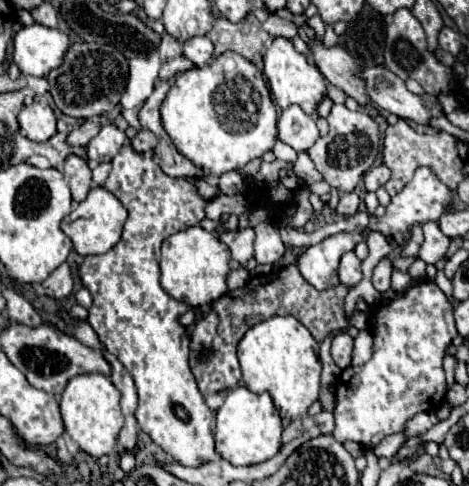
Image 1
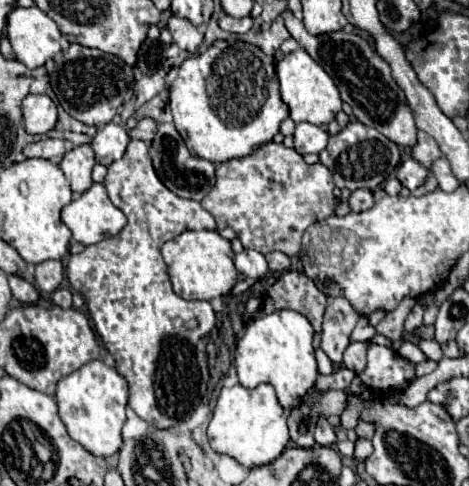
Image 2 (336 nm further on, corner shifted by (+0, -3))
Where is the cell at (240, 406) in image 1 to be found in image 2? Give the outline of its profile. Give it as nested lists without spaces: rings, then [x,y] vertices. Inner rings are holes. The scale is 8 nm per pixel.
[[[242,385],[222,387],[218,403],[214,407],[214,417],[208,425],[210,445],[216,453],[234,457],[240,465],[252,469],[268,465],[274,461],[290,443],[286,415],[276,399],[272,385],[258,385],[256,389],[246,389]]]

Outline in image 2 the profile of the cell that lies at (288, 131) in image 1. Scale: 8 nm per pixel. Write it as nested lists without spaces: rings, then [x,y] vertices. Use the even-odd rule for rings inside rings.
[[[296,123],[294,131],[294,149],[300,155],[320,153],[328,145],[328,133],[312,123]]]

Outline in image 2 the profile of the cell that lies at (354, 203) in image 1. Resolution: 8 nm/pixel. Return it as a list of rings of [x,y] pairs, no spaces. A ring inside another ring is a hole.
[[[356,189],[348,199],[348,205],[352,211],[366,211],[366,209],[370,209],[372,203],[374,203],[374,199],[368,189]]]

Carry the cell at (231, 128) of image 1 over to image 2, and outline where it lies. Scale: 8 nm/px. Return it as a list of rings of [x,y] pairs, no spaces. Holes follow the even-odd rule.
[[[216,41],[208,51],[186,59],[178,67],[178,77],[170,87],[170,111],[174,125],[190,153],[216,165],[236,157],[252,155],[260,145],[272,141],[272,137],[280,131],[280,123],[288,117],[288,109],[278,93],[278,75],[274,71],[274,61],[266,57],[258,47],[242,41]]]

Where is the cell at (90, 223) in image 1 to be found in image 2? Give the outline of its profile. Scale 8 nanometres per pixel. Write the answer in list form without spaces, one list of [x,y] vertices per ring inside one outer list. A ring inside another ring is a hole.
[[[94,183],[62,209],[62,221],[76,241],[92,245],[120,233],[126,225],[126,215],[112,205],[104,185]]]

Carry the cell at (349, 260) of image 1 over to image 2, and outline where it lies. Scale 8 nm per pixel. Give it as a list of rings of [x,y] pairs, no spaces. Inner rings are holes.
[[[334,297],[328,301],[324,321],[322,321],[322,351],[330,361],[342,361],[342,353],[350,343],[350,333],[358,321],[358,313],[344,297]]]

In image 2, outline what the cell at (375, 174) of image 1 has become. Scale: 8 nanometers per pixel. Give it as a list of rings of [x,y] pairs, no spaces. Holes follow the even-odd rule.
[[[406,159],[404,163],[400,163],[396,177],[398,177],[398,181],[404,187],[408,187],[410,191],[414,191],[416,187],[420,187],[426,181],[426,169],[418,161]]]

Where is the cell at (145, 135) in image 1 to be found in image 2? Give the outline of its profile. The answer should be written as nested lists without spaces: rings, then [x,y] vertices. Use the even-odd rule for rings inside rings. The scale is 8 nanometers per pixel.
[[[140,119],[138,125],[130,131],[130,137],[132,139],[140,139],[144,143],[150,143],[154,139],[154,133],[156,133],[156,121],[154,119]]]

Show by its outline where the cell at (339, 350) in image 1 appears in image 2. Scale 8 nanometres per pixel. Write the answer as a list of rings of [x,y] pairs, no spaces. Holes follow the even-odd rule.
[[[352,341],[344,351],[344,365],[348,369],[354,369],[356,373],[360,373],[366,367],[366,351],[368,351],[368,347],[370,347],[368,341]]]

